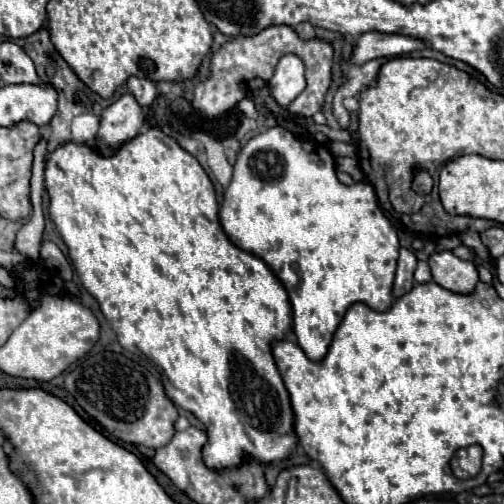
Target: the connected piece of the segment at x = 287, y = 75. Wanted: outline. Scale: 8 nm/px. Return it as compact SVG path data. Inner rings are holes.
M285 54L277 68L273 78L269 80L271 96L279 102L279 106L289 106L299 92L305 88L305 64L295 54Z

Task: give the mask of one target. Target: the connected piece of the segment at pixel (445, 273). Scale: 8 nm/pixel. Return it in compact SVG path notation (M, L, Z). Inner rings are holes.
M439 252L431 254L429 258L433 282L443 286L449 292L469 294L475 290L475 284L479 282L477 266L471 260L461 260L453 252Z

